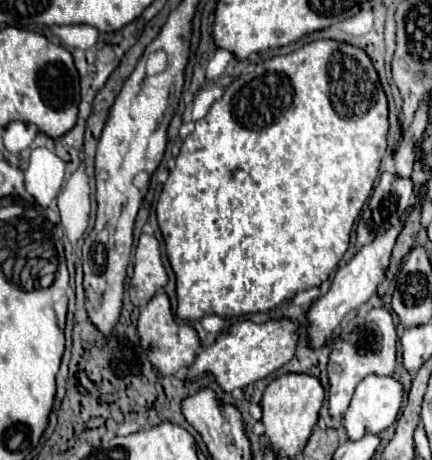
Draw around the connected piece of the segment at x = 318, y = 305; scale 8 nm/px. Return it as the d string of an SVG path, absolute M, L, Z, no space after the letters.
M401 217L397 225L389 227L389 231L385 231L385 235L377 235L377 239L373 239L373 243L361 247L361 251L345 267L341 267L335 273L329 293L323 295L323 297L319 297L311 305L311 309L307 313L307 321L309 321L307 331L309 331L309 337L311 337L313 347L321 347L331 337L331 333L341 323L341 319L349 311L353 311L355 307L359 307L365 301L369 301L369 297L377 291L377 285L385 279L385 271L387 271L387 265L389 265L391 249L393 249L395 241L397 241L397 235L401 233L401 227L405 227L405 217Z

